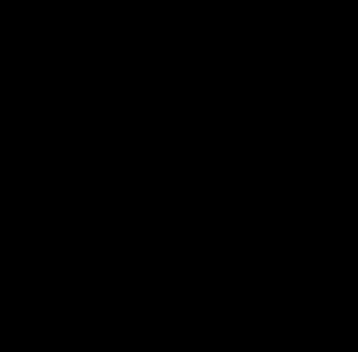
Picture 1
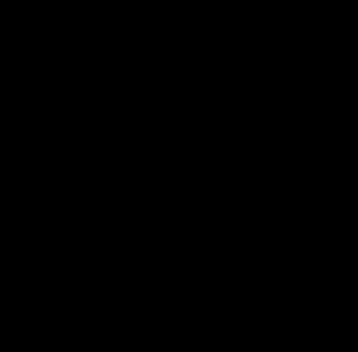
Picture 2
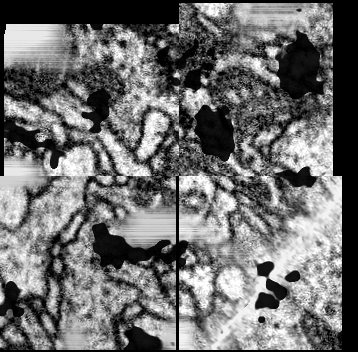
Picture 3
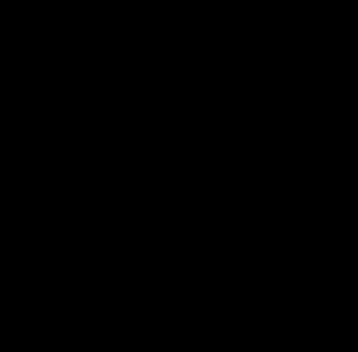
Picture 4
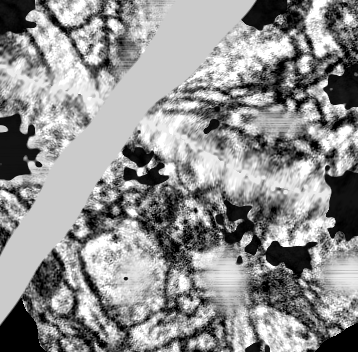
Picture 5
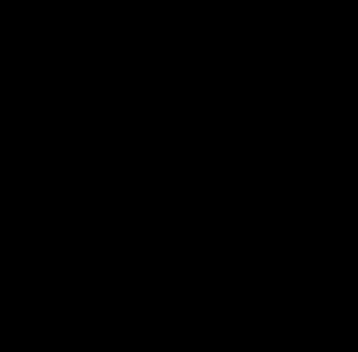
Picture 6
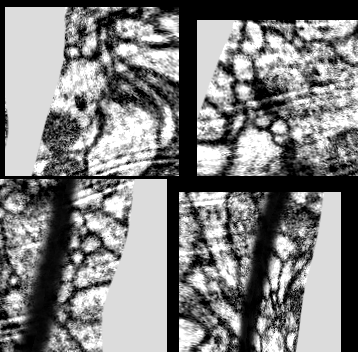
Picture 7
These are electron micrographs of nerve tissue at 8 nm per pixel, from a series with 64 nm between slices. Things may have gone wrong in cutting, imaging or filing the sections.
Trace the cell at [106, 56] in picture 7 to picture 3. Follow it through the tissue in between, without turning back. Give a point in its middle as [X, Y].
[322, 150]

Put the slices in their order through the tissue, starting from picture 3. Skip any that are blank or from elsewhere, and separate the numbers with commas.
3, 5, 7

